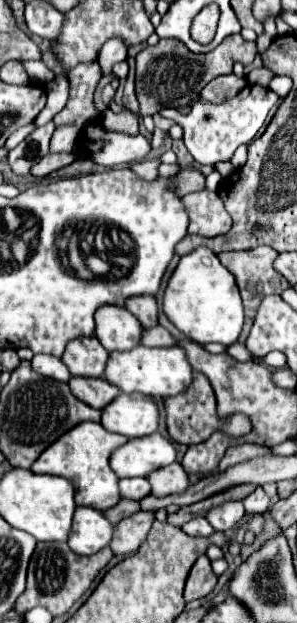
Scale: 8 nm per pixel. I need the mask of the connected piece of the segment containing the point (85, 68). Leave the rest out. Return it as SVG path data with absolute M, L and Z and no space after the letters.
M83 62L69 70L71 94L69 94L67 106L53 118L55 128L71 124L83 130L85 126L93 124L99 118L99 112L93 104L93 92L99 80L101 80L99 62Z

